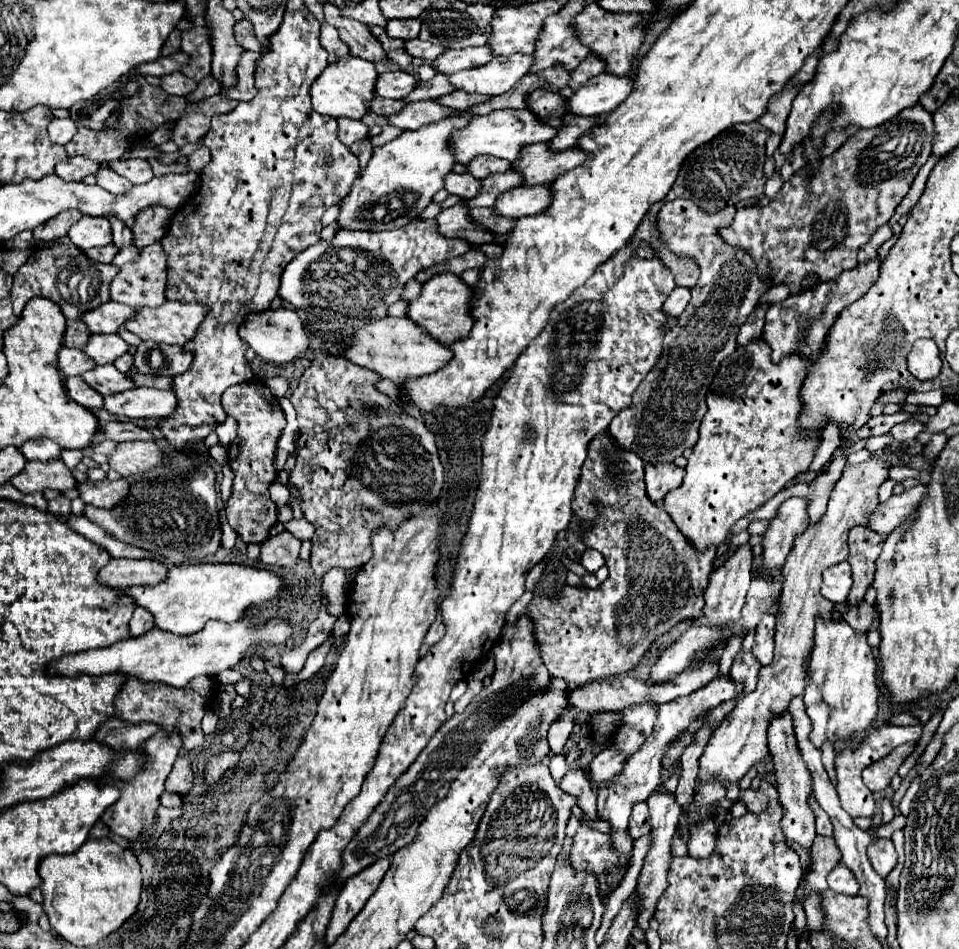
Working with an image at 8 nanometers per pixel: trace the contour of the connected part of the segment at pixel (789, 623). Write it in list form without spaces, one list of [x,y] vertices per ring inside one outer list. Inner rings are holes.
[[[874,451],[870,453],[870,461],[858,465],[846,465],[844,473],[830,495],[828,509],[822,519],[814,525],[808,525],[804,533],[800,533],[794,541],[794,547],[782,567],[782,611],[778,615],[776,627],[776,649],[774,661],[768,667],[760,667],[758,685],[752,693],[738,697],[732,713],[720,723],[714,731],[714,737],[704,749],[700,757],[700,773],[698,787],[694,793],[694,803],[686,807],[688,817],[680,825],[680,831],[688,839],[688,823],[700,823],[714,813],[714,801],[726,797],[726,785],[740,781],[750,767],[766,761],[768,743],[766,729],[774,715],[786,711],[786,703],[790,703],[790,695],[798,695],[802,687],[806,687],[806,657],[814,645],[814,621],[818,615],[832,615],[832,603],[822,599],[820,583],[822,573],[828,565],[842,563],[848,557],[848,531],[856,525],[866,525],[866,515],[878,505],[878,487],[888,479],[888,471],[894,465],[908,465],[908,455],[902,451]]]

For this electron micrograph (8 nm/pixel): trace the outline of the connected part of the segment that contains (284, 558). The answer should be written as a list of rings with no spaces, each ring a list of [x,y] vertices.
[[[284,531],[276,537],[270,537],[266,543],[260,545],[260,561],[266,565],[276,567],[294,567],[299,560],[301,547],[300,539],[296,539],[292,533]]]

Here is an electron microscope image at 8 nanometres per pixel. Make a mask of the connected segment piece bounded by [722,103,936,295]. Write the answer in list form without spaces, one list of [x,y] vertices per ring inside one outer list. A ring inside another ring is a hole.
[[[920,103],[900,111],[894,119],[882,123],[880,127],[864,129],[852,135],[834,155],[824,157],[820,169],[808,179],[808,169],[796,171],[778,191],[778,195],[766,207],[746,207],[742,205],[730,227],[722,229],[722,237],[740,249],[746,249],[756,261],[760,275],[770,273],[772,283],[786,283],[790,293],[802,289],[802,279],[806,275],[818,275],[820,281],[836,279],[842,271],[858,265],[858,249],[870,241],[872,233],[890,221],[900,201],[910,191],[920,167],[928,161],[936,131],[932,113],[928,113]]]

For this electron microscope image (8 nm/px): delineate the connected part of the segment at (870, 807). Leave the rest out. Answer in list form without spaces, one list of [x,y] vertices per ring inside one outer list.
[[[882,725],[878,729],[874,729],[866,739],[858,741],[858,743],[848,743],[842,751],[838,751],[836,759],[834,759],[834,767],[836,767],[836,789],[838,789],[838,797],[840,797],[840,805],[842,809],[848,813],[853,819],[857,817],[872,817],[876,811],[876,801],[874,801],[874,793],[870,793],[870,789],[862,783],[862,769],[876,763],[878,759],[884,759],[886,755],[890,755],[890,751],[902,743],[918,743],[922,735],[922,725],[910,725],[910,727],[898,727],[898,725]]]

